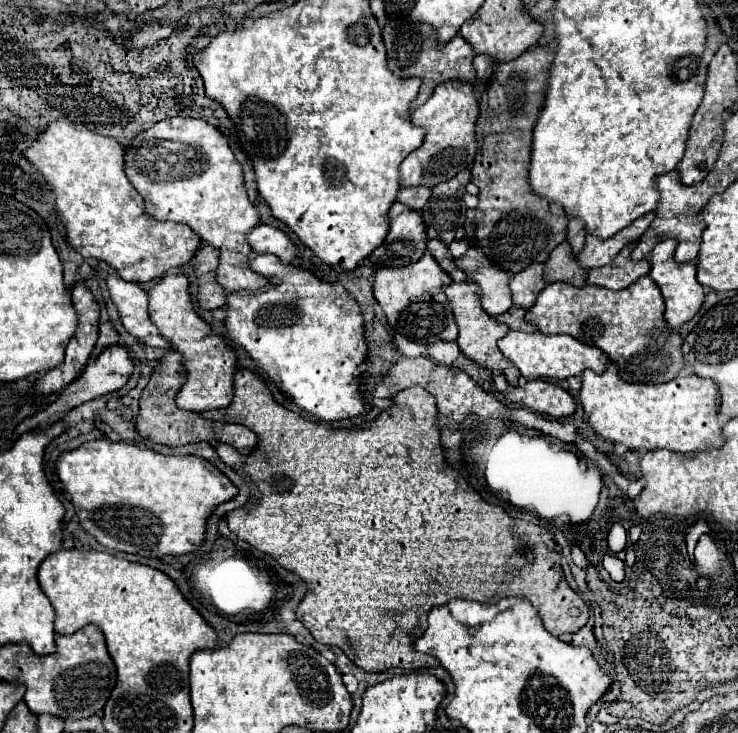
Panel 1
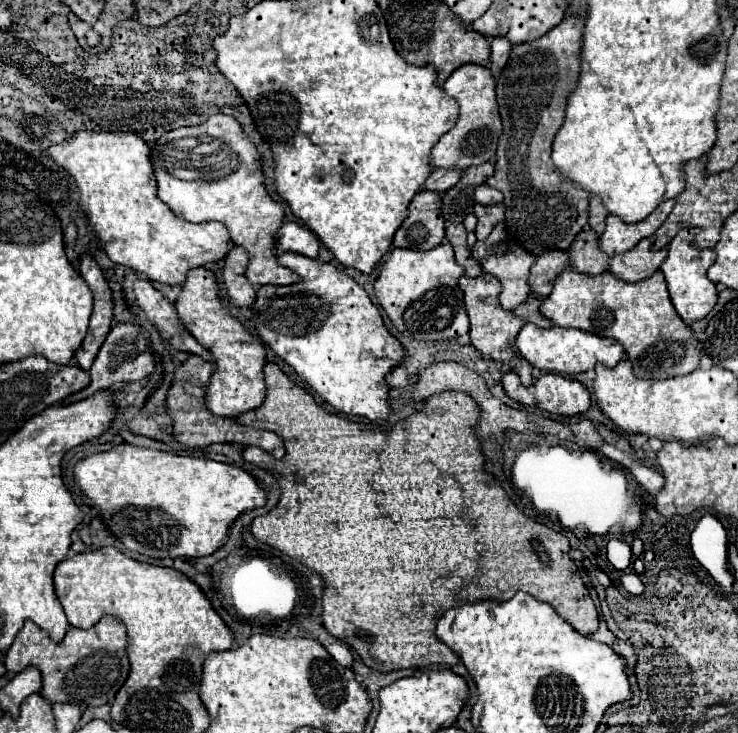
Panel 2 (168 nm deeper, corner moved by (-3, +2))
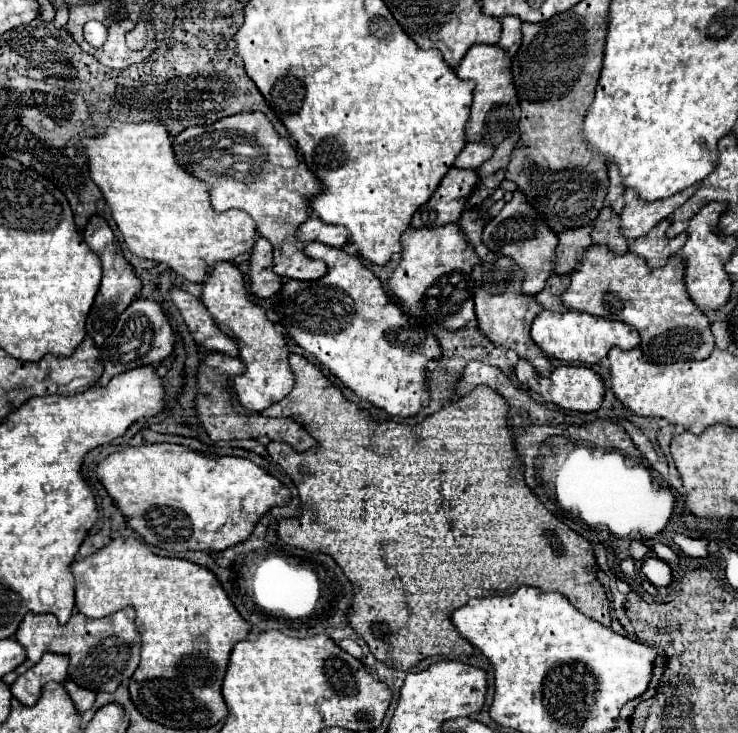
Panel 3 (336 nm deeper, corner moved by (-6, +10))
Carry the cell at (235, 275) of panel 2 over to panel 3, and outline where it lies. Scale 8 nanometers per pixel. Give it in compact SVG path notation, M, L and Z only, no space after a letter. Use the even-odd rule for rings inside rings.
M256 238L248 260L248 278L250 278L250 290L258 298L268 298L276 294L278 288L282 286L282 278L272 272L270 264L272 264L270 242L266 238Z

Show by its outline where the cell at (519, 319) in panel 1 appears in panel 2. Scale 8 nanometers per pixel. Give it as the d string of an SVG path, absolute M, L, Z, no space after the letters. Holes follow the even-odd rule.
M531 294L531 296L529 296L519 308L515 308L513 312L515 312L519 318L523 318L523 320L527 320L527 322L533 322L533 324L537 324L537 326L541 326L541 328L553 326L553 322L549 322L547 318L541 316L539 308L541 308L541 298L537 298L535 294Z

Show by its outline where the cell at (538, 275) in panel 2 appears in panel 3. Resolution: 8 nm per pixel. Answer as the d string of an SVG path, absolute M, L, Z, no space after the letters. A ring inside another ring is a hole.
M574 228L570 232L562 232L558 236L558 248L554 258L554 274L572 274L578 268L578 260L582 252L592 246L590 228Z

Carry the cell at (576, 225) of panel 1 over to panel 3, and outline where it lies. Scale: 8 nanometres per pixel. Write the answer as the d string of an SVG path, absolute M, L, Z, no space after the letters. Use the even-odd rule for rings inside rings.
M608 166L608 178L610 178L610 186L608 186L608 194L606 194L606 204L614 210L614 212L622 212L622 196L624 196L624 188L622 182L618 180L618 170L612 166Z

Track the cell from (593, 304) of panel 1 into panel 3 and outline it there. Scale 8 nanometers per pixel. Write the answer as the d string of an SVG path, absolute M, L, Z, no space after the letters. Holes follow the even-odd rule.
M594 244L584 252L580 268L570 274L570 288L560 300L570 310L634 326L640 334L640 350L644 358L654 364L704 360L714 350L708 318L686 296L678 256L670 256L666 266L654 270L630 252L614 256L612 252L606 252L606 248Z

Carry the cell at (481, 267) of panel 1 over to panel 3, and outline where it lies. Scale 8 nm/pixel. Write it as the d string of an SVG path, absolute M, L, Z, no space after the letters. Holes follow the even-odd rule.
M514 192L512 200L504 204L500 214L486 224L482 240L492 252L512 258L526 272L522 280L524 294L532 296L534 292L540 292L546 286L546 278L552 274L554 248L558 244L558 238L554 236L554 232L550 232L550 228L546 228L546 224L542 224L542 220L534 214L534 210L520 192Z

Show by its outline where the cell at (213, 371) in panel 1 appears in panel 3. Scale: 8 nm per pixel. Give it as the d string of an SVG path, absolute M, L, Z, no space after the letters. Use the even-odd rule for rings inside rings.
M218 262L204 282L200 300L210 312L210 316L214 318L216 326L226 336L232 336L238 342L238 352L240 352L238 356L246 364L246 370L234 376L234 390L236 390L238 402L246 410L262 412L276 400L282 400L294 384L294 374L286 364L286 358L290 356L290 352L284 336L274 330L274 324L266 318L264 310L248 300L242 272L230 262Z

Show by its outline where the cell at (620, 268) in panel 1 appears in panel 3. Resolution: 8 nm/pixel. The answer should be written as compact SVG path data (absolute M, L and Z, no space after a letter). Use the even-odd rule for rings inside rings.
M664 218L660 224L656 224L654 230L650 230L646 236L636 238L630 242L628 252L642 256L650 268L660 268L666 264L666 260L682 248L686 242L686 234L678 234L676 238L666 238L666 228L670 226L670 218Z

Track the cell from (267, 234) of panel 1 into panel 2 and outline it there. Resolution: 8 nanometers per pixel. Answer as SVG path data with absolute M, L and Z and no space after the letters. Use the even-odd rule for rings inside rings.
M283 224L281 236L277 240L279 252L297 252L309 258L317 258L321 250L321 242L315 234L309 232L309 228L301 224Z

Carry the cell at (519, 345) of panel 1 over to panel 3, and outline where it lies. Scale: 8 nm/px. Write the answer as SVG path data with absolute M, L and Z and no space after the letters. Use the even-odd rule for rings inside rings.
M542 310L534 322L530 336L534 344L550 358L556 358L566 364L596 364L600 362L612 346L618 346L622 350L632 350L638 346L640 336L634 328L630 328L624 322L608 320L608 318L596 318L582 312L564 312L556 314L550 310Z

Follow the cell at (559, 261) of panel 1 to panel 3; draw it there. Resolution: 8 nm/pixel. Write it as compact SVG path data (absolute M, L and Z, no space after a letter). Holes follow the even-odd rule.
M610 208L600 210L592 228L592 240L594 244L608 246L614 254L628 252L628 240L618 232L618 214L614 214Z

